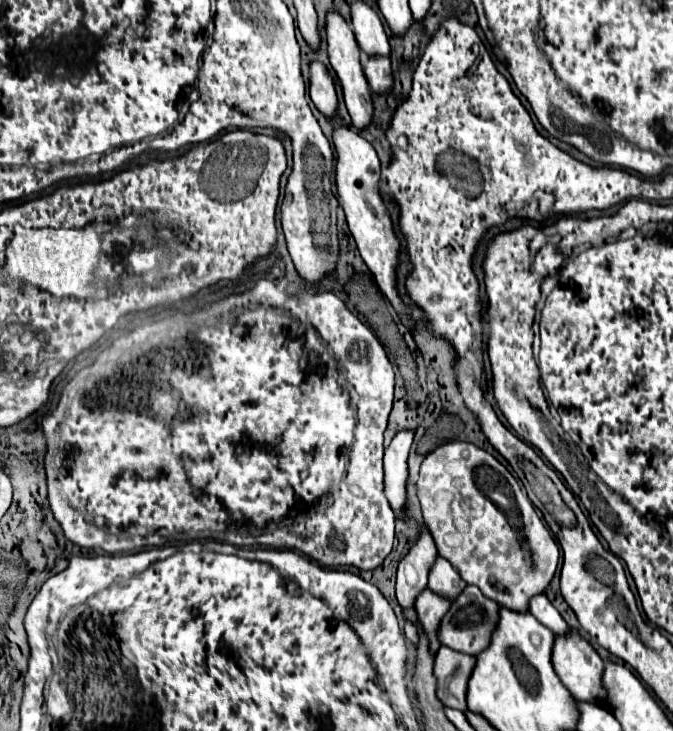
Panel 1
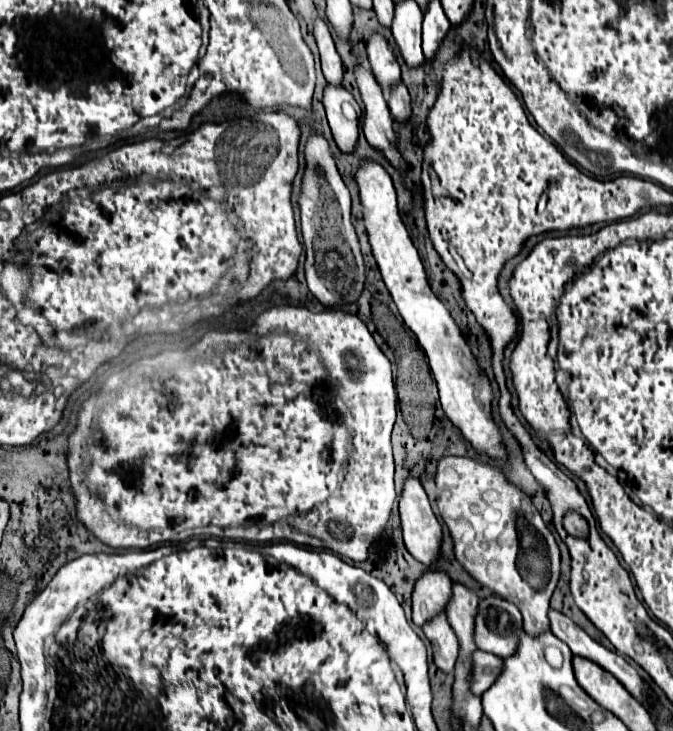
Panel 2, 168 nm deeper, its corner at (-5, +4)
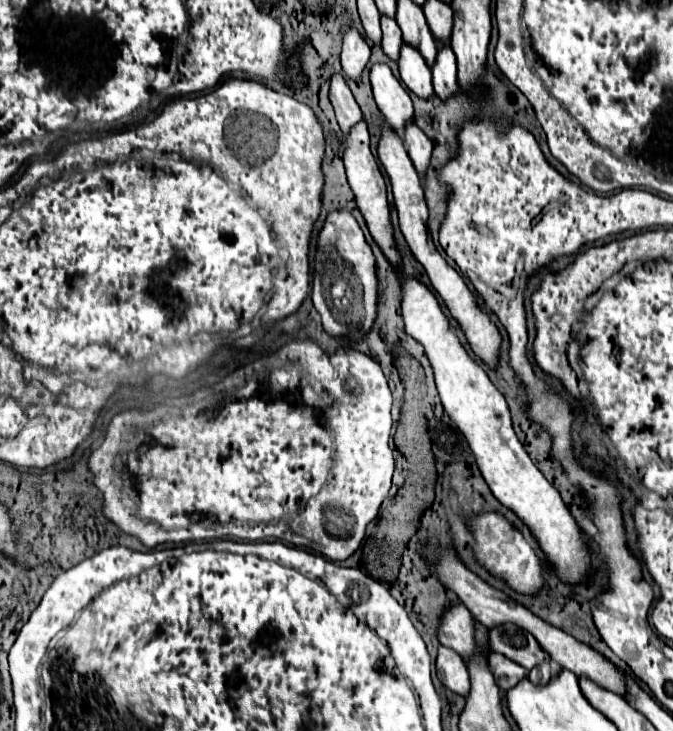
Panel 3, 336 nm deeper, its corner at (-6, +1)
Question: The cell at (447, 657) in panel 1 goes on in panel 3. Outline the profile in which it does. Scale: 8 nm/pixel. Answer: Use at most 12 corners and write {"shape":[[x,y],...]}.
{"shape":[[498,653],[488,663],[498,687],[508,691],[530,673]]}

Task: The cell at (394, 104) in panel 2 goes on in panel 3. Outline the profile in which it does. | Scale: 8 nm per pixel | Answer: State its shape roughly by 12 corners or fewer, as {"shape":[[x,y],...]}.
{"shape":[[414,125],[402,133],[406,151],[424,179],[432,141]]}

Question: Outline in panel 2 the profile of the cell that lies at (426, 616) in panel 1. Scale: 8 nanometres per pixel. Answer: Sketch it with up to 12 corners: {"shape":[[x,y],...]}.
{"shape":[[445,612],[423,626],[435,666],[451,672],[459,640]]}

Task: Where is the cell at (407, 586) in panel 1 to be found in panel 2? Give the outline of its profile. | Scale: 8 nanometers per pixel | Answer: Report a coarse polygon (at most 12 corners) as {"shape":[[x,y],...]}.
{"shape":[[437,566],[413,586],[413,622],[423,626],[445,610],[451,580]]}

